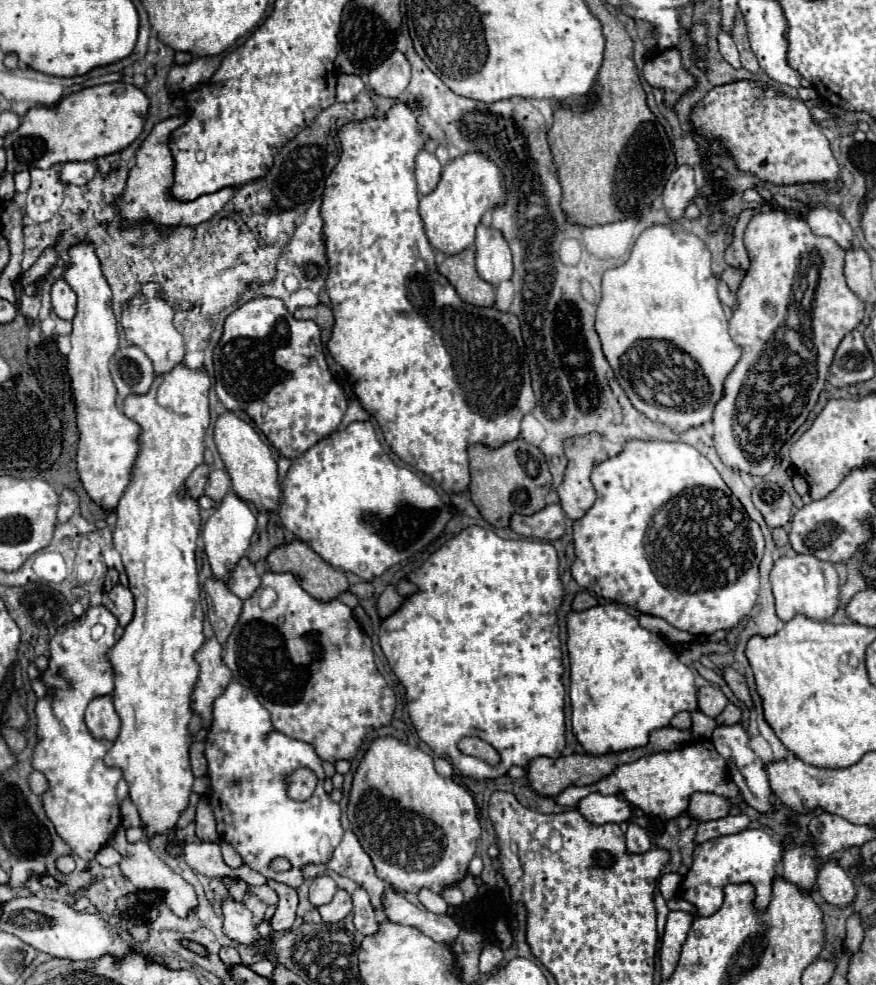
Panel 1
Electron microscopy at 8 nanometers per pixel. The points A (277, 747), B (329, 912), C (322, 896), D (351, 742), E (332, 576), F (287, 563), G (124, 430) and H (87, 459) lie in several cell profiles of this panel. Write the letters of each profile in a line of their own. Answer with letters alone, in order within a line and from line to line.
A
B
C
D
E F
G H

